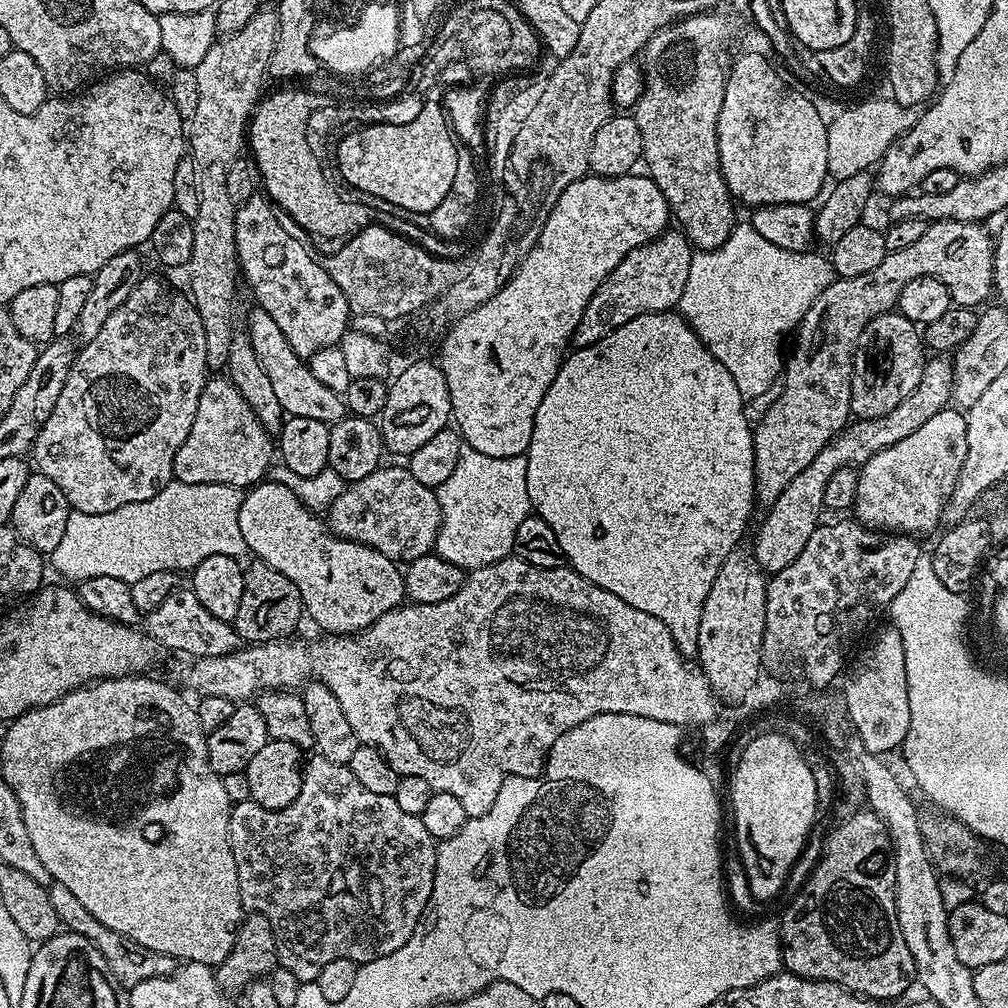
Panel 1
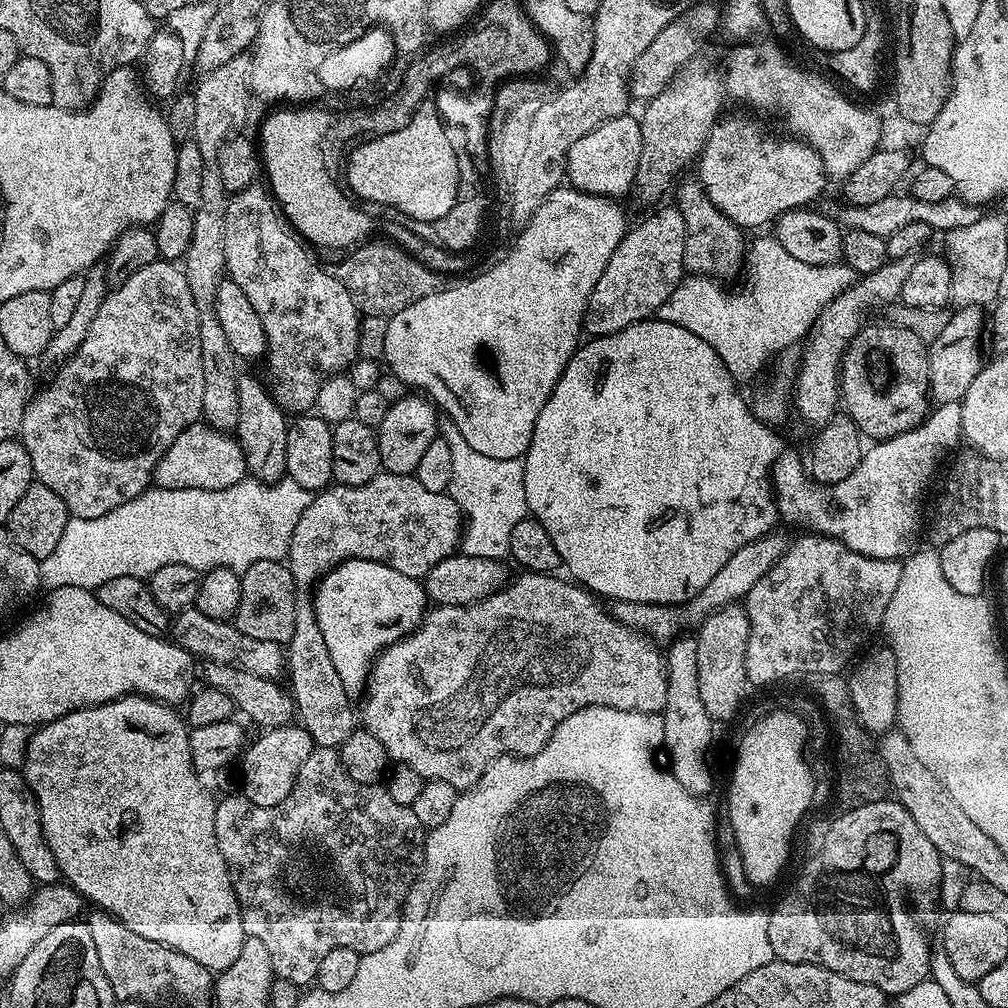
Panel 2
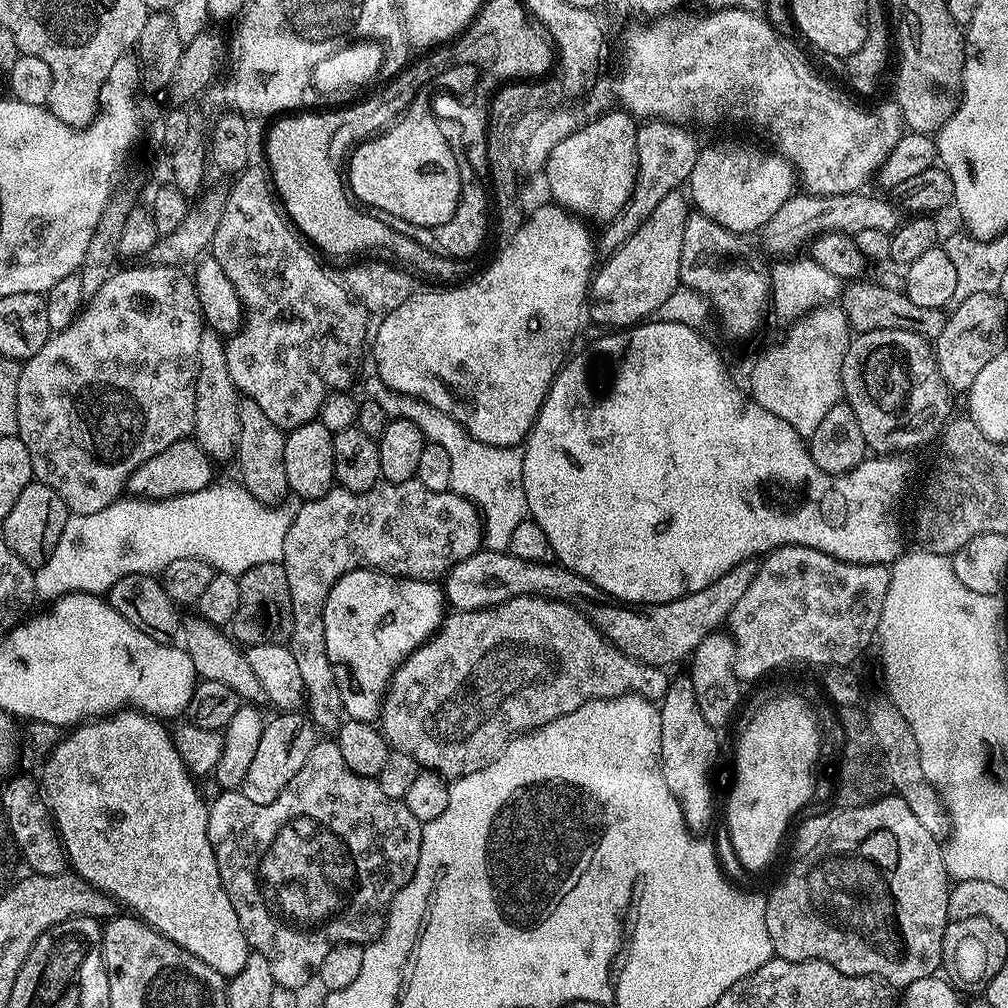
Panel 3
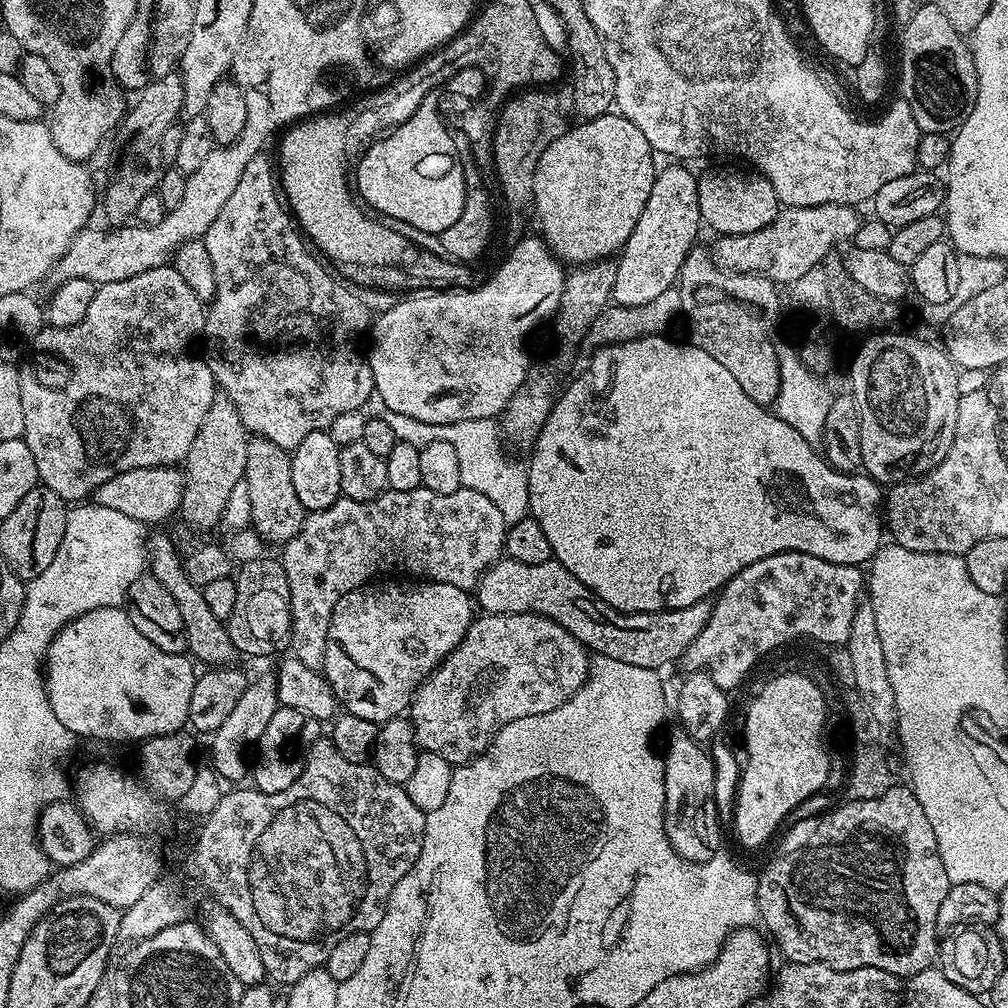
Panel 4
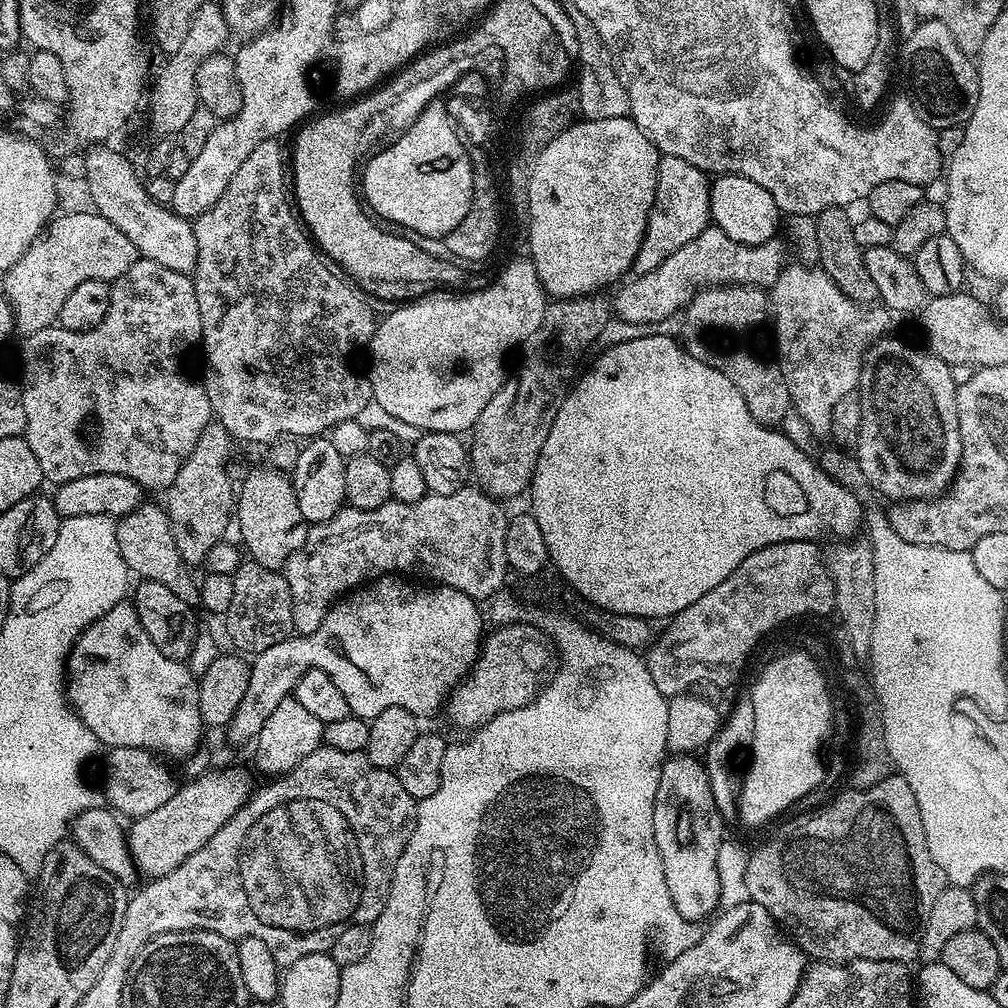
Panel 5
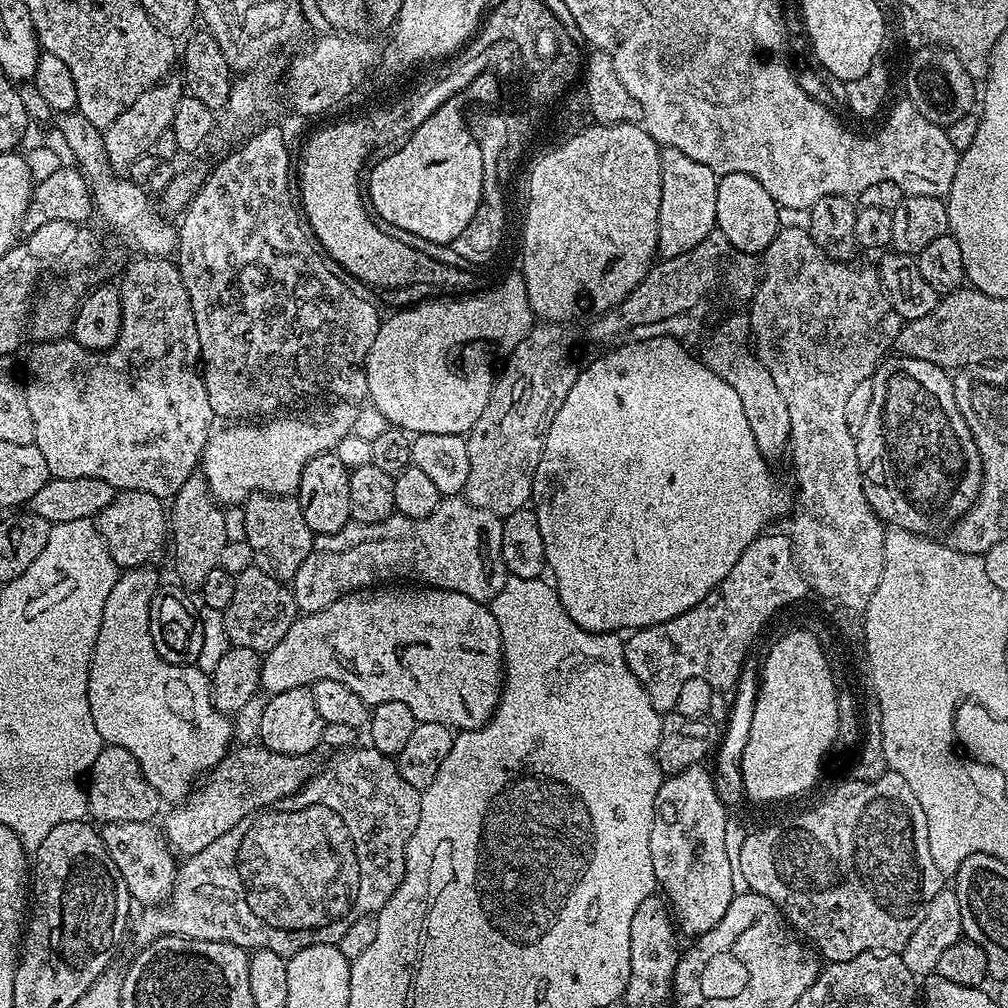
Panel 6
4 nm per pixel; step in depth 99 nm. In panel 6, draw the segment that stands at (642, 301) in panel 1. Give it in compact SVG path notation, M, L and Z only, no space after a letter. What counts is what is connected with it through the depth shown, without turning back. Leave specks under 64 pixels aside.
M661 147L662 202L658 206L658 240L656 255L660 260L678 258L686 250L694 250L706 234L717 231L718 177L710 166L694 162L682 150Z

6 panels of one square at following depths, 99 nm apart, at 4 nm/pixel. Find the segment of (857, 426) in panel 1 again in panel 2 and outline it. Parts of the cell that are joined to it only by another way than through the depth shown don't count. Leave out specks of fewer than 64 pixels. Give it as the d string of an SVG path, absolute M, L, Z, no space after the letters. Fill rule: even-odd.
M956 308L950 323L936 341L928 348L928 391L937 405L946 402L961 402L970 384L982 367L980 339L986 336L986 316L976 309ZM769 534L742 546L742 550L738 550L734 558L730 558L730 562L726 562L726 566L722 566L722 570L718 570L718 574L714 574L714 578L710 578L710 582L706 582L706 586L698 590L695 598L683 607L674 604L635 604L617 600L610 608L612 616L626 627L633 628L635 632L650 637L657 645L667 645L685 631L684 623L699 626L719 608L743 601L754 586L754 582L758 582L758 578L762 578L762 574L766 574L766 570L770 570L770 566L774 566L778 558L782 558L786 549L786 540L776 535Z

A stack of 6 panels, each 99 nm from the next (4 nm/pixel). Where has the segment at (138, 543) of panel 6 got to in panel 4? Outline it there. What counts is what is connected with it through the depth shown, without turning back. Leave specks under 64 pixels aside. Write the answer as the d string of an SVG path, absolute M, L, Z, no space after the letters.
M160 532L157 536L147 537L146 568L151 575L158 578L158 582L162 582L162 586L166 586L166 591L174 597L174 603L182 613L182 626L186 630L188 639L187 651L197 661L200 659L204 666L231 665L235 661L232 659L237 659L238 653L234 642L230 642L228 625L209 610L203 591L198 586L194 586L190 578L186 578L182 552L176 549L175 542L166 533Z

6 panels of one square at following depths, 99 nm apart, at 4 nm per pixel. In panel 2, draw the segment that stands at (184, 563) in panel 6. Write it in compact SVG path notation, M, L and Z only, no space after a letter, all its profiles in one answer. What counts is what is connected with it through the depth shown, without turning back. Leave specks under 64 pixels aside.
M237 58L210 70L199 77L201 80L194 89L195 115L191 139L202 150L204 173L202 174L202 202L192 213L194 234L182 261L184 277L194 294L194 306L198 306L198 343L202 346L202 416L211 428L219 428L228 434L238 422L238 357L226 339L226 333L218 322L216 295L218 286L226 279L224 266L224 206L226 193L222 178L218 174L216 155L228 137L248 114L250 89L247 85L248 60Z

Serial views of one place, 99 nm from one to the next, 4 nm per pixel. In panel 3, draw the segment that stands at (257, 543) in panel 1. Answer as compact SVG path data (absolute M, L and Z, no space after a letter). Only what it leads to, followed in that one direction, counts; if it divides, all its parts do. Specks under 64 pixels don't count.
M359 568L334 582L324 603L326 654L338 682L342 712L347 719L372 722L381 715L393 674L407 656L428 643L440 629L446 615L444 606L446 608L444 589L431 580L405 580L402 576L375 572L373 568Z

